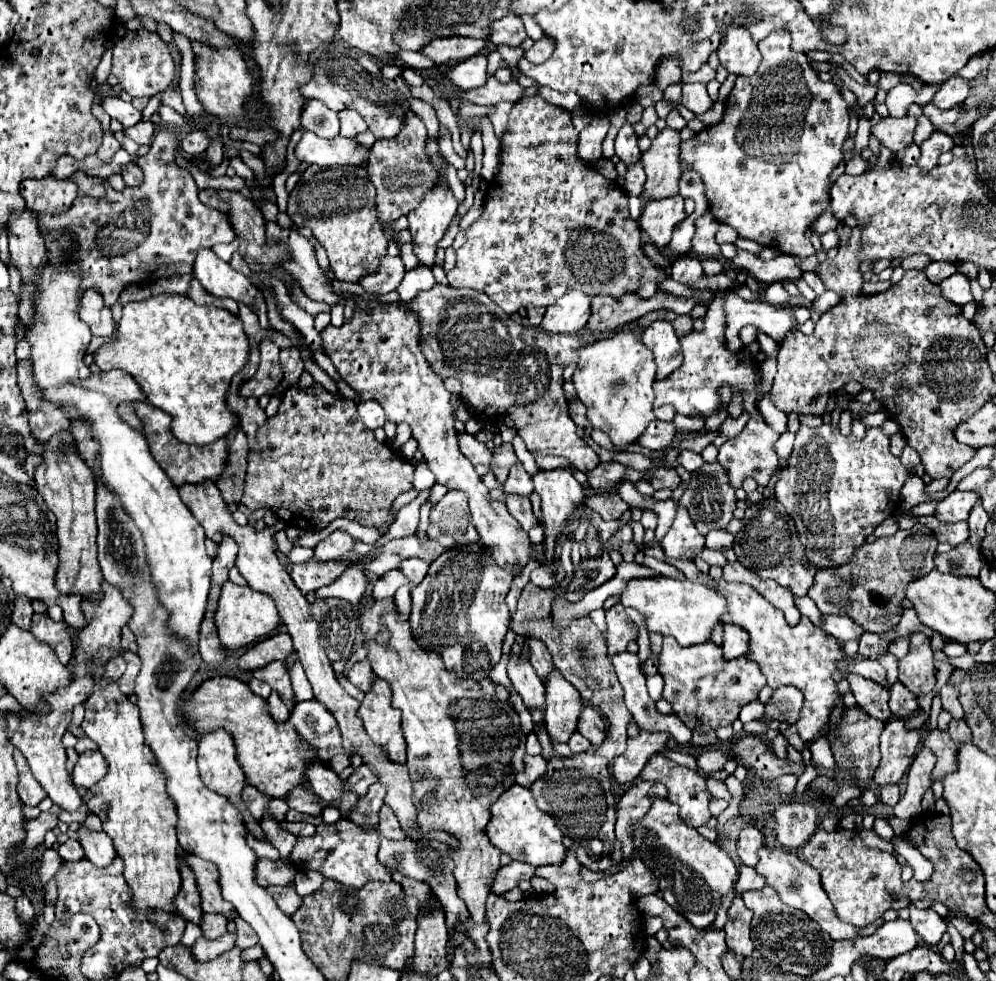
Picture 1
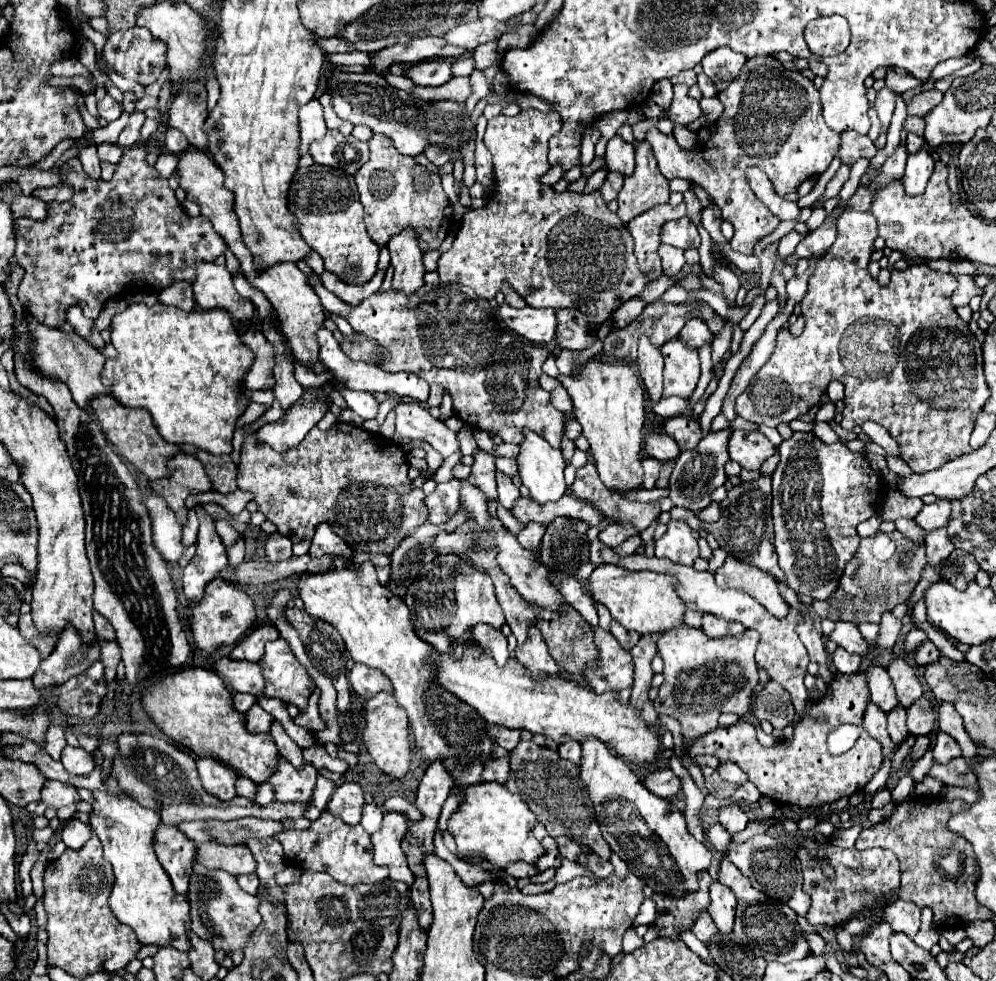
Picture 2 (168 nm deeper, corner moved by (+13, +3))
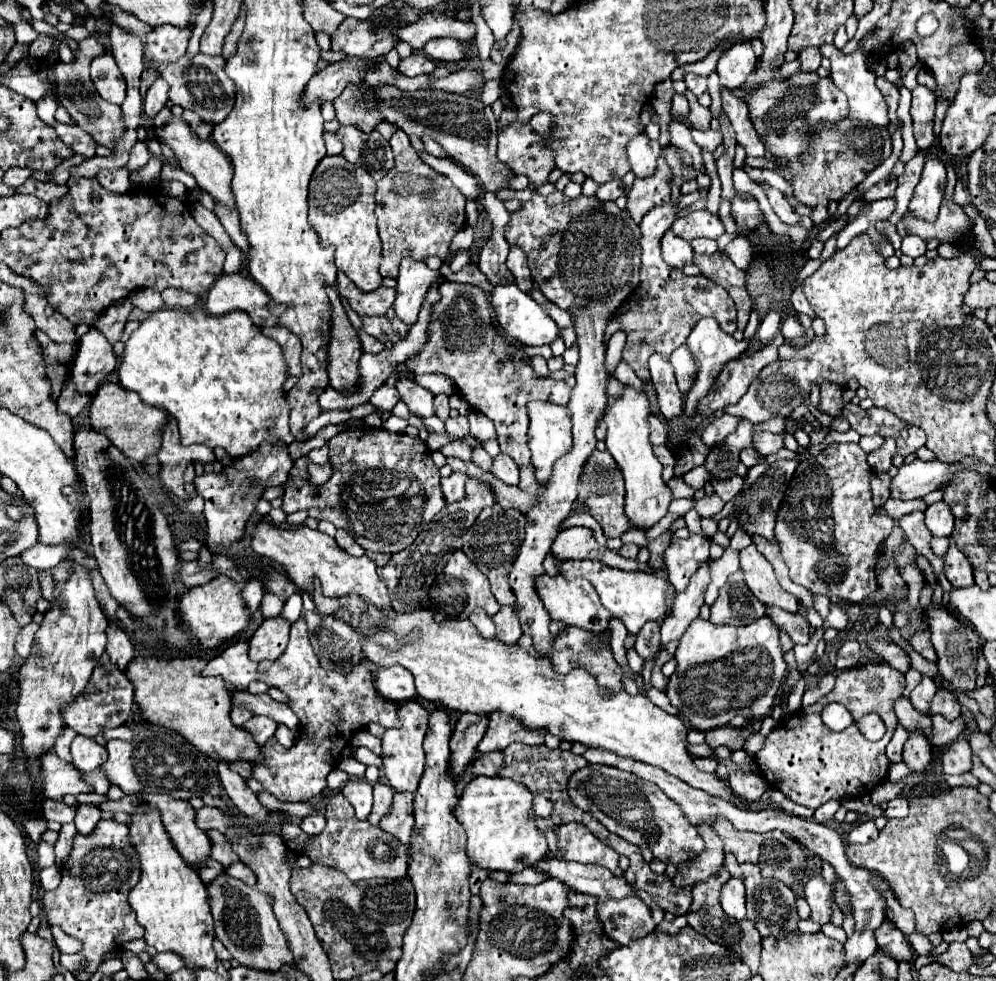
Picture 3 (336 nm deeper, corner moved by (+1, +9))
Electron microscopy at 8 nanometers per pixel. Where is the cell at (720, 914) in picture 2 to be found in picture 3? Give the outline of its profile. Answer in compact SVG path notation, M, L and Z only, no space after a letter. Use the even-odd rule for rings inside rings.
M731 878L721 890L721 908L735 920L745 918L745 886L739 878Z

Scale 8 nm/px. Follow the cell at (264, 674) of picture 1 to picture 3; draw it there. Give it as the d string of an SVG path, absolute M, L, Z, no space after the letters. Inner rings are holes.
M247 642L231 644L205 666L203 676L221 676L227 684L245 690L253 680L257 680L257 664L249 660L247 650Z

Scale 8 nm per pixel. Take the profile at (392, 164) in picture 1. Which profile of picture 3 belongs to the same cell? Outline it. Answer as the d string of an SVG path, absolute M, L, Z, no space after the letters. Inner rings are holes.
M397 130L389 144L395 154L395 168L391 168L391 172L377 182L375 216L383 242L383 262L379 272L381 276L397 278L399 262L407 254L411 254L415 260L429 256L439 256L443 260L449 252L453 236L465 228L467 214L465 196L451 184L451 180L447 180L447 176L435 172L419 158L405 132Z

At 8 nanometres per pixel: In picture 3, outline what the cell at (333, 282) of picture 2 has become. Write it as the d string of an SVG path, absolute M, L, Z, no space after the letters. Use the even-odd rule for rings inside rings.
M337 272L337 286L339 294L345 296L351 304L351 308L357 314L367 314L367 316L381 316L389 310L389 306L395 300L395 288L385 288L379 286L375 292L359 292L343 272Z

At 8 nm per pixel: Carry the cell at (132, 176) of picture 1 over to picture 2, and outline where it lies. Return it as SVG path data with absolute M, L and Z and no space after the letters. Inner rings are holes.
M103 142L97 146L97 156L105 162L111 162L111 164L117 164L119 158L121 158L123 150L117 146L117 144L109 144L109 142Z

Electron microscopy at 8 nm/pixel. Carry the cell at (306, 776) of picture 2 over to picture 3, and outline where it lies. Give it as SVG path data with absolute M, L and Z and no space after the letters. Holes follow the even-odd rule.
M301 618L291 624L287 650L273 662L259 662L257 680L285 692L291 710L301 720L299 740L291 748L283 748L277 740L269 740L263 746L267 760L253 764L253 778L281 802L305 802L319 796L327 786L327 774L341 758L341 750L349 744L351 736L363 730L369 722L379 722L385 728L399 726L395 714L397 702L379 696L373 684L373 674L365 664L359 664L345 674L321 668L307 638L307 626Z

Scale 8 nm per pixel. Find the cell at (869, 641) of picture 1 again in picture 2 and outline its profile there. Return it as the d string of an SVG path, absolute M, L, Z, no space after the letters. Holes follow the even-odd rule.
M837 648L831 656L831 664L833 664L837 674L855 674L861 666L861 660L863 658L859 658L857 654L849 654L843 648Z

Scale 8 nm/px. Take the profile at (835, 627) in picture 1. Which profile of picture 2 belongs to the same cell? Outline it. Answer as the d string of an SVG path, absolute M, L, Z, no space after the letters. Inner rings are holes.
M839 622L835 632L829 636L835 644L839 644L841 648L849 650L851 654L859 654L859 656L869 656L871 654L871 644L861 636L861 632L857 630L855 624L849 622Z

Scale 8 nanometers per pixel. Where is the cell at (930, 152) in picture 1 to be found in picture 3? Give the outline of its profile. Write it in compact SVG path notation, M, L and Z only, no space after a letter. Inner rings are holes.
M929 158L925 162L921 182L915 186L913 200L909 204L911 214L917 218L933 222L939 212L939 204L943 200L943 190L947 184L947 174L945 166L937 158Z

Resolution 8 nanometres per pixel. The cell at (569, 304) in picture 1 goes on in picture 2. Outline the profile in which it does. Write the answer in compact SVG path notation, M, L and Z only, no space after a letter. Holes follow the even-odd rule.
M499 304L497 316L509 330L537 346L547 346L555 340L555 310L551 308L535 310L531 306L525 306L517 310L507 304Z

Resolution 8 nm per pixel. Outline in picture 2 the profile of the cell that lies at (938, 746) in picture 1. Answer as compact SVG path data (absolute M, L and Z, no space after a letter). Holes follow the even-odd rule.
M953 758L951 764L947 764L947 766L933 764L929 774L943 780L947 786L963 786L963 788L977 786L977 776L971 772L965 758Z

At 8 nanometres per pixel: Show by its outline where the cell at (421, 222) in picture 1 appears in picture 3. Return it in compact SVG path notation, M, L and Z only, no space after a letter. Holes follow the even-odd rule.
M405 256L401 260L397 276L397 296L393 308L395 314L405 324L415 324L421 304L427 298L427 292L437 278L441 278L441 272L431 270L425 262L411 260L411 256Z

